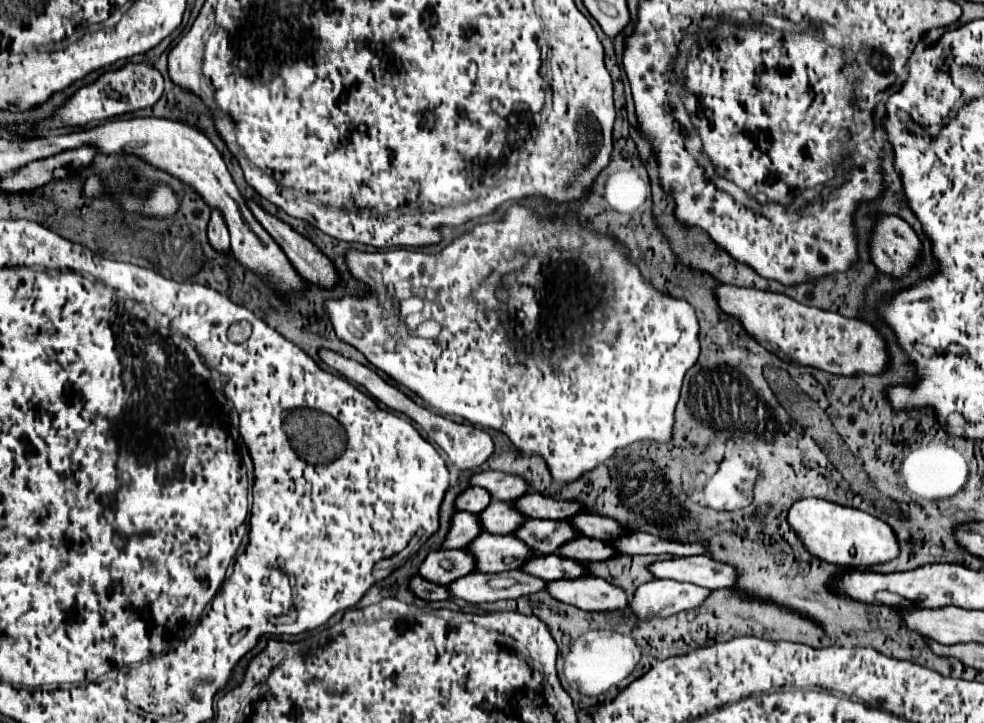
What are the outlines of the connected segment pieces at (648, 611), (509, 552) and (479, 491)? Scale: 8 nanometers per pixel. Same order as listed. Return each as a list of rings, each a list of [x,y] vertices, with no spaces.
[[[653,579],[649,583],[643,583],[637,589],[629,607],[635,611],[637,617],[643,617],[643,619],[669,617],[679,611],[687,611],[703,605],[709,593],[711,593],[709,589],[697,587],[691,583]]]
[[[483,531],[467,549],[475,555],[477,571],[481,571],[481,573],[503,573],[503,571],[511,571],[511,569],[521,569],[525,565],[525,561],[529,561],[535,555],[541,555],[541,553],[535,553],[533,549],[529,549],[515,535],[493,535],[487,531]]]
[[[469,487],[467,491],[463,491],[457,501],[455,507],[461,511],[469,511],[469,513],[481,513],[483,509],[487,509],[491,501],[491,495],[487,489],[483,487]]]

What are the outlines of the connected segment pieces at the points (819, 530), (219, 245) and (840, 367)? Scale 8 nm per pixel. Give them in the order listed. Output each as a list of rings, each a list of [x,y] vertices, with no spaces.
[[[801,499],[791,505],[789,525],[803,539],[803,545],[811,555],[835,565],[869,567],[875,563],[891,561],[899,555],[897,537],[885,521],[865,511],[843,507],[825,499]]]
[[[213,211],[211,213],[211,221],[209,221],[209,243],[215,251],[227,255],[231,253],[231,247],[229,247],[229,233],[227,233],[227,225],[221,217],[219,211]]]
[[[717,285],[713,293],[723,313],[735,317],[749,337],[753,337],[769,353],[781,357],[787,363],[807,365],[843,377],[879,375],[887,369],[889,353],[885,339],[873,325],[865,321],[847,319],[839,313],[823,311],[817,307],[807,307],[783,293],[773,291]]]

